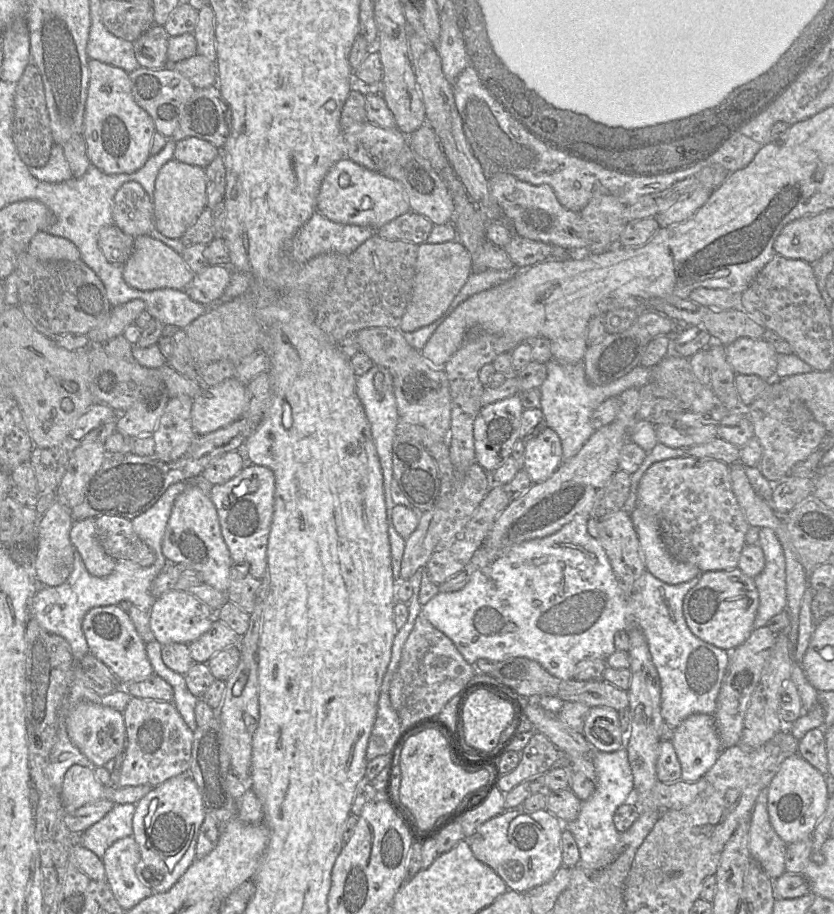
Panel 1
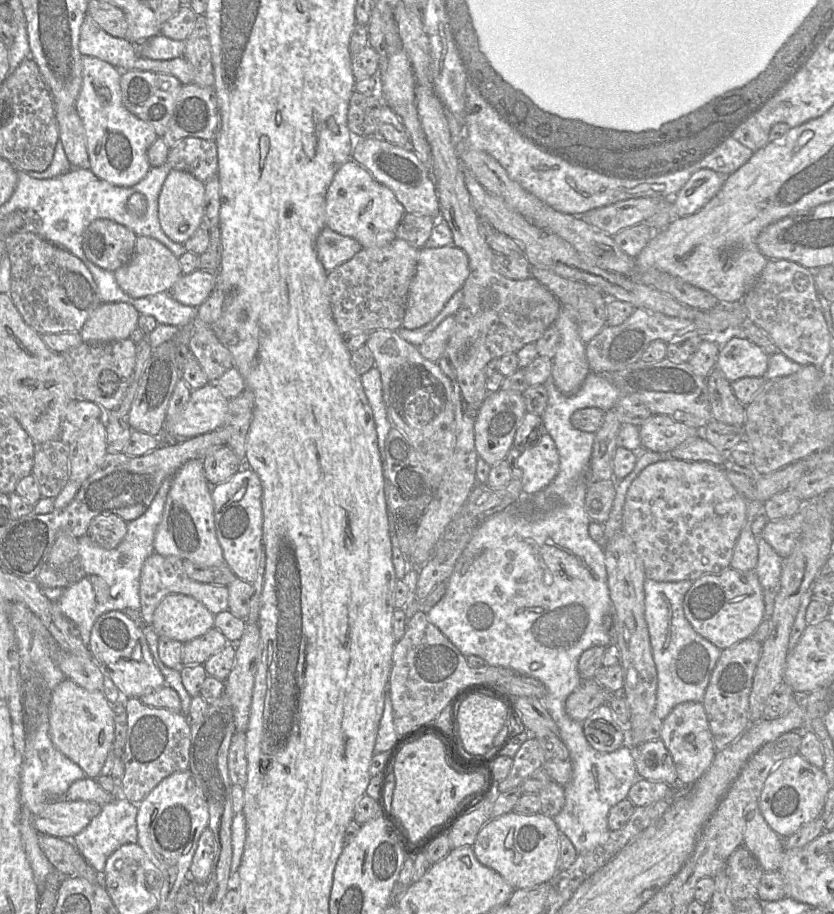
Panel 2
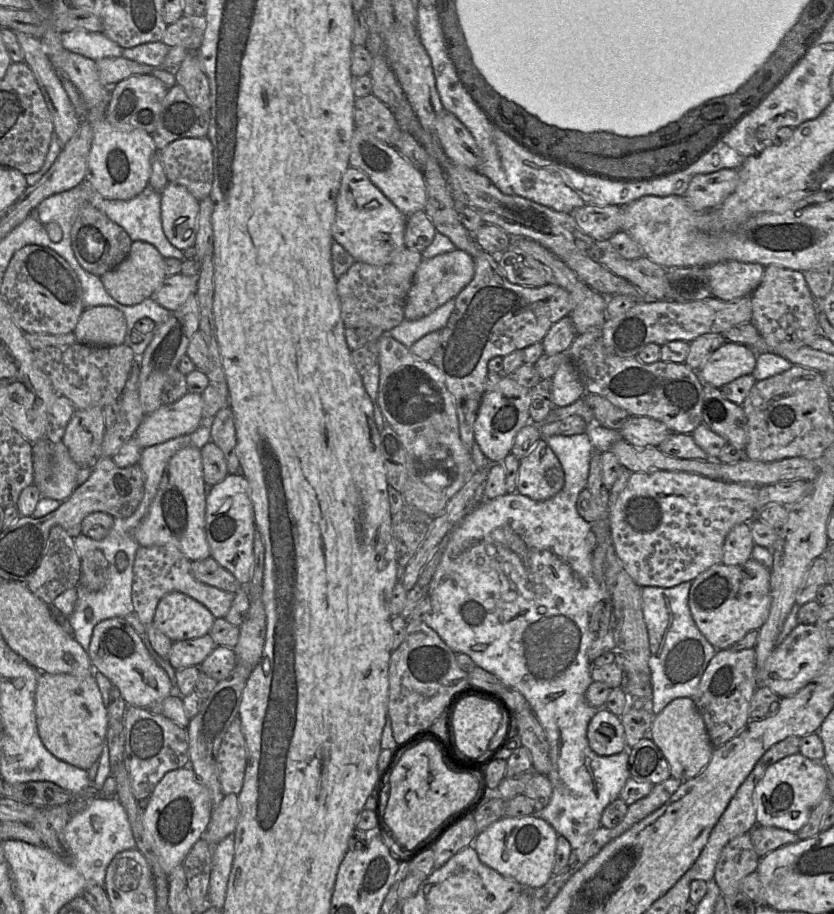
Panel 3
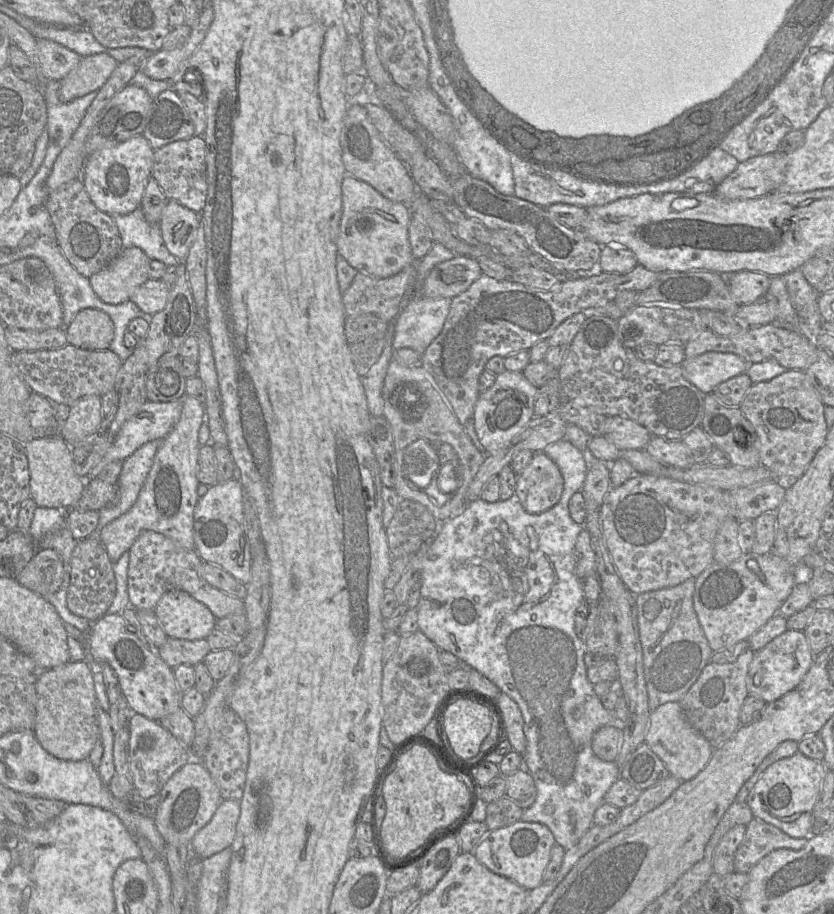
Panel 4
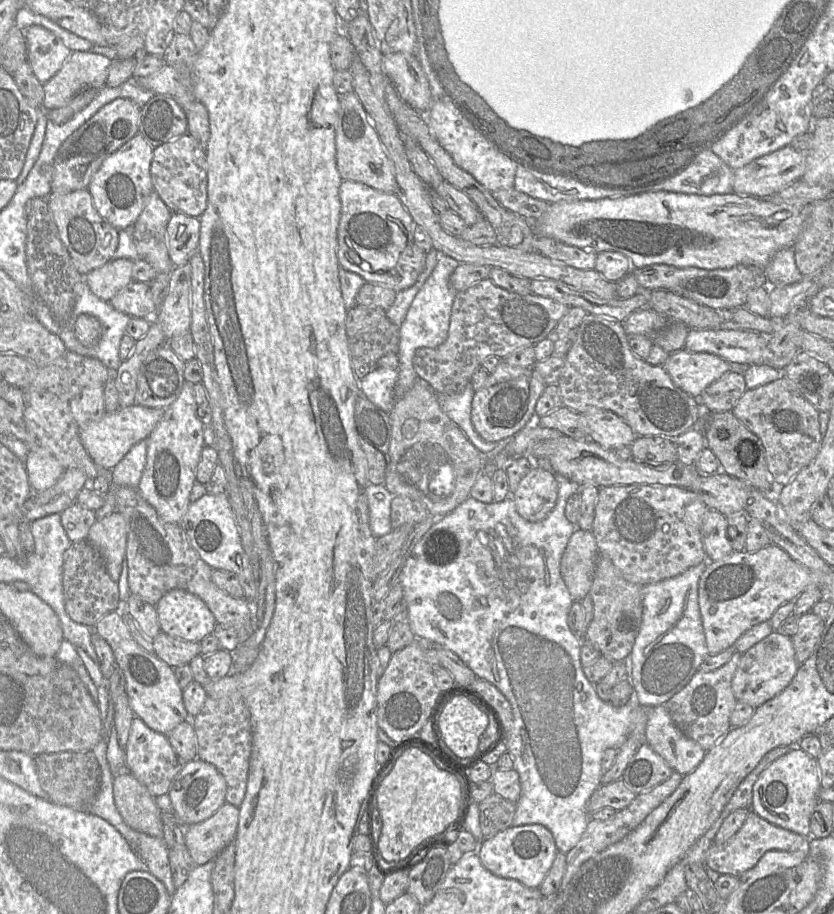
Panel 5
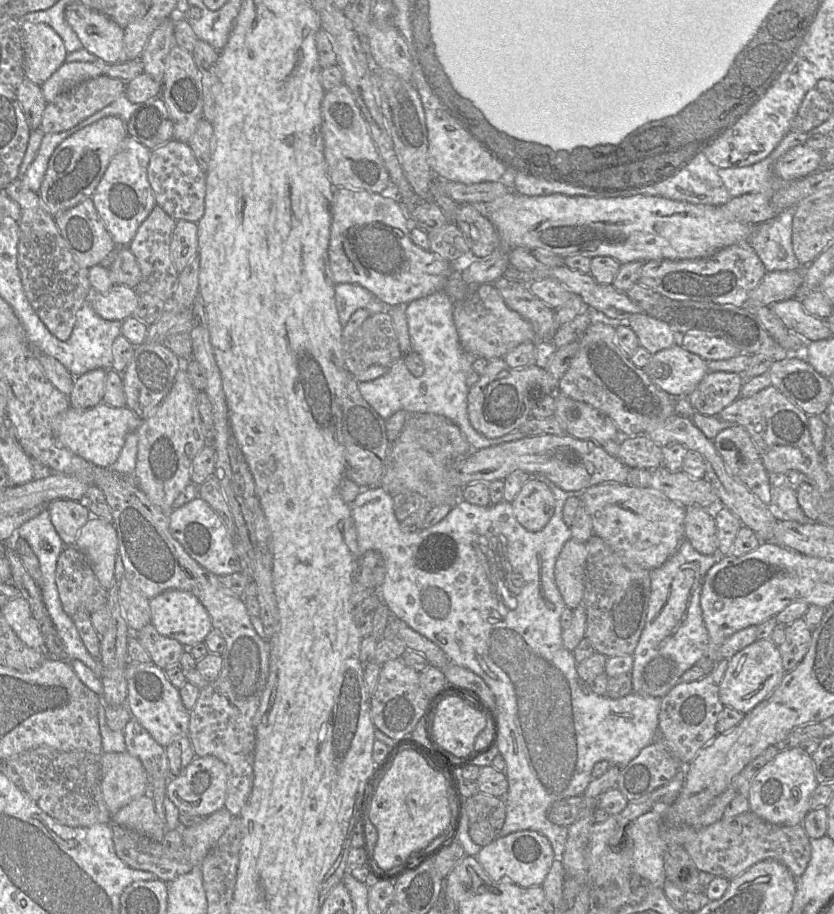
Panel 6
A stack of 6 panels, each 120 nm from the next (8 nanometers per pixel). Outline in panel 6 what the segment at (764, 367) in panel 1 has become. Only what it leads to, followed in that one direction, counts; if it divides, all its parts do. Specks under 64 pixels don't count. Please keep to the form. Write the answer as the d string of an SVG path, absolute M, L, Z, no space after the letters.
M678 343L652 354L642 370L655 385L673 397L687 397L709 372L707 361Z

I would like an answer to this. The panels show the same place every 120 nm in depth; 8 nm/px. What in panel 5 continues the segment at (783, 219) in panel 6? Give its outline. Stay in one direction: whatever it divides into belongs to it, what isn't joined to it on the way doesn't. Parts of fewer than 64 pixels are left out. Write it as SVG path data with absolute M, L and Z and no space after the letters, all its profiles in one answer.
M784 248L778 251L764 268L767 284L771 287L783 287L801 281L804 277L796 266L794 249Z

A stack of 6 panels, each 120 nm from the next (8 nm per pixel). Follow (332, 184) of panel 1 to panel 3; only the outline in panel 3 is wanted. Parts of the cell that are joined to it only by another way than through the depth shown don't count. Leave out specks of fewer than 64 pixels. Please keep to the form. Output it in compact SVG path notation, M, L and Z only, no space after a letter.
M348 167L341 179L332 226L334 241L341 244L356 261L385 265L405 246L407 216L402 213L361 170Z

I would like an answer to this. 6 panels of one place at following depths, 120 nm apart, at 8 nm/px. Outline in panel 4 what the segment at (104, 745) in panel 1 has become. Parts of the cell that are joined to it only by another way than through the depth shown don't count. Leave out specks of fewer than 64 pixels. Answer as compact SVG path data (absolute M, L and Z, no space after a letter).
M88 661L68 662L45 670L36 681L35 689L37 711L33 730L42 747L63 760L88 759L99 739L92 664Z

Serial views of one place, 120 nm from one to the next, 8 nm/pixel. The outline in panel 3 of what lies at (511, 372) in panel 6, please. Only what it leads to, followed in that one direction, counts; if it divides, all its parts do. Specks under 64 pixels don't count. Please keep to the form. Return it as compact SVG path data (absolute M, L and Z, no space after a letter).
M503 375L496 387L483 395L474 424L474 439L492 464L501 463L511 453L515 436L530 422L529 391L510 375Z

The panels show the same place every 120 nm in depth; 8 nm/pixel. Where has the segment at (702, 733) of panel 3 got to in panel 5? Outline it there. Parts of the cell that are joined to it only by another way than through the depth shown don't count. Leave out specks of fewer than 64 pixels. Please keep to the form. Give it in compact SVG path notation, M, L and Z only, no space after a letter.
M665 705L648 710L645 740L670 768L682 776L693 771L706 753L696 741L678 729Z

